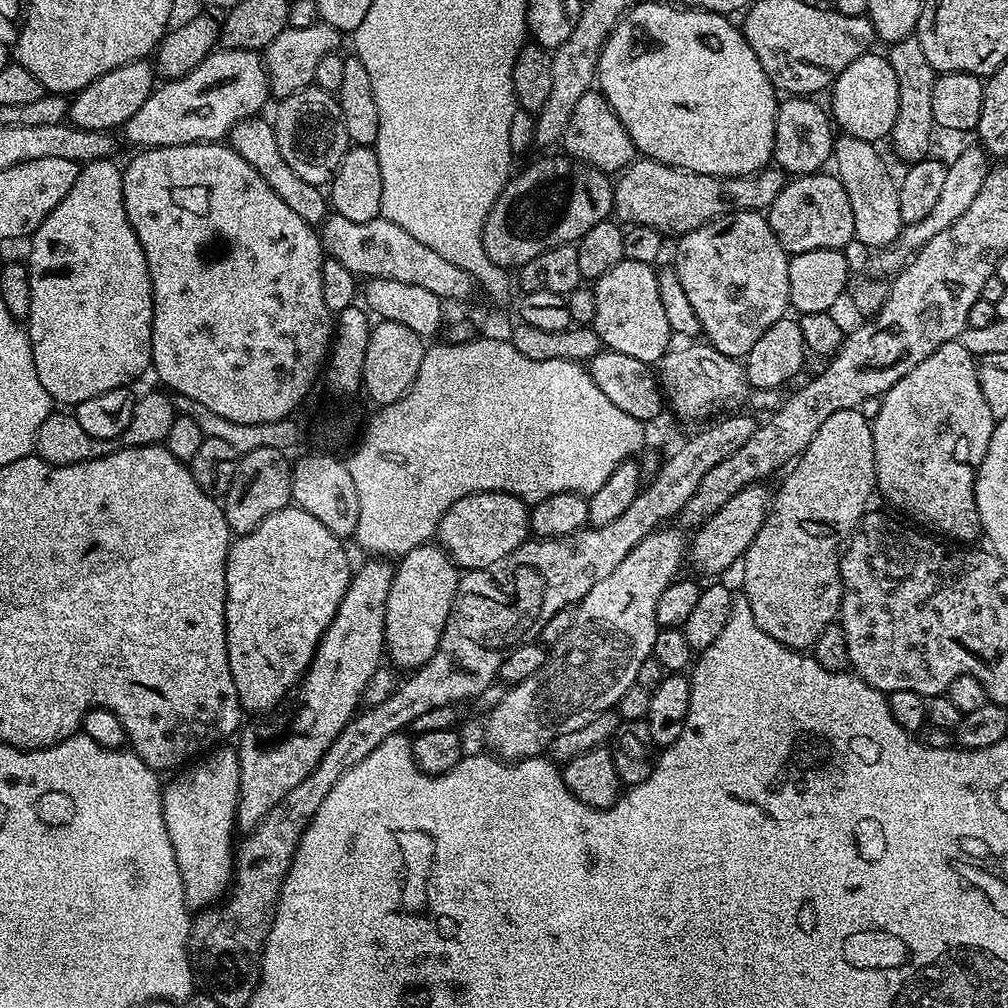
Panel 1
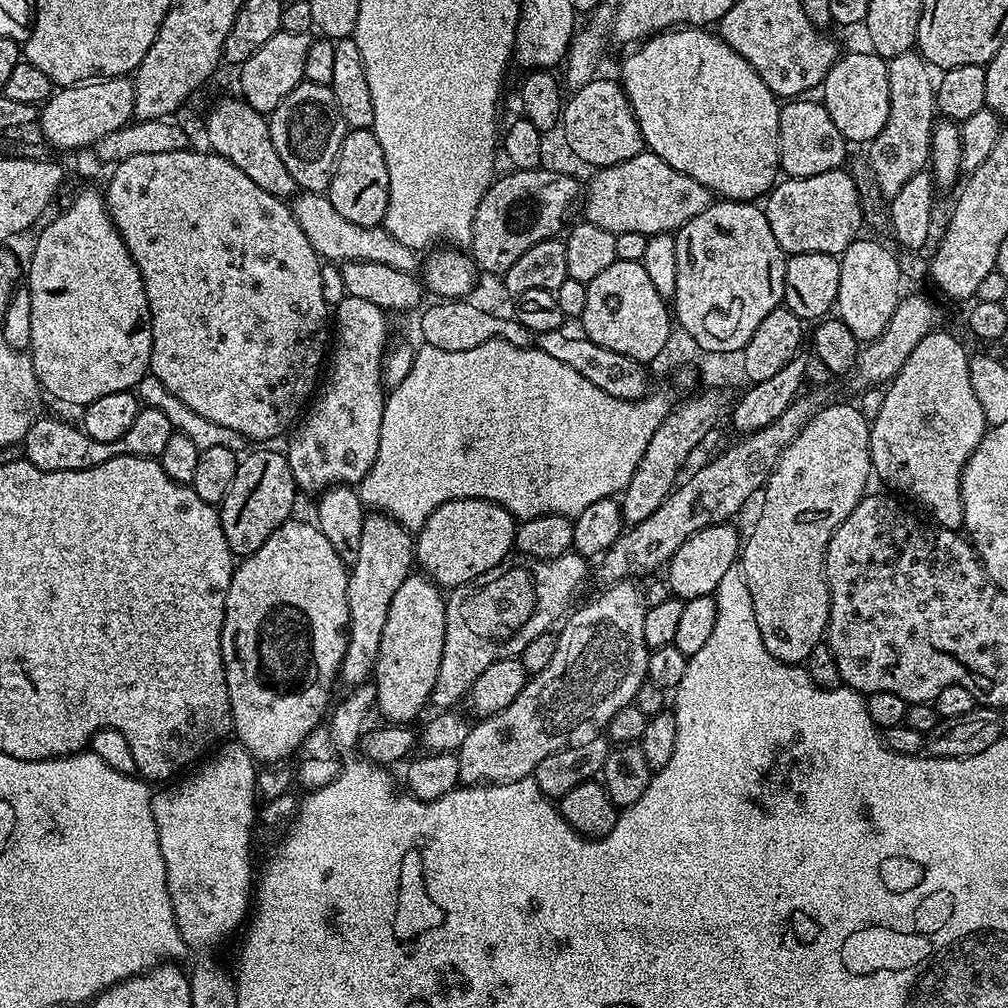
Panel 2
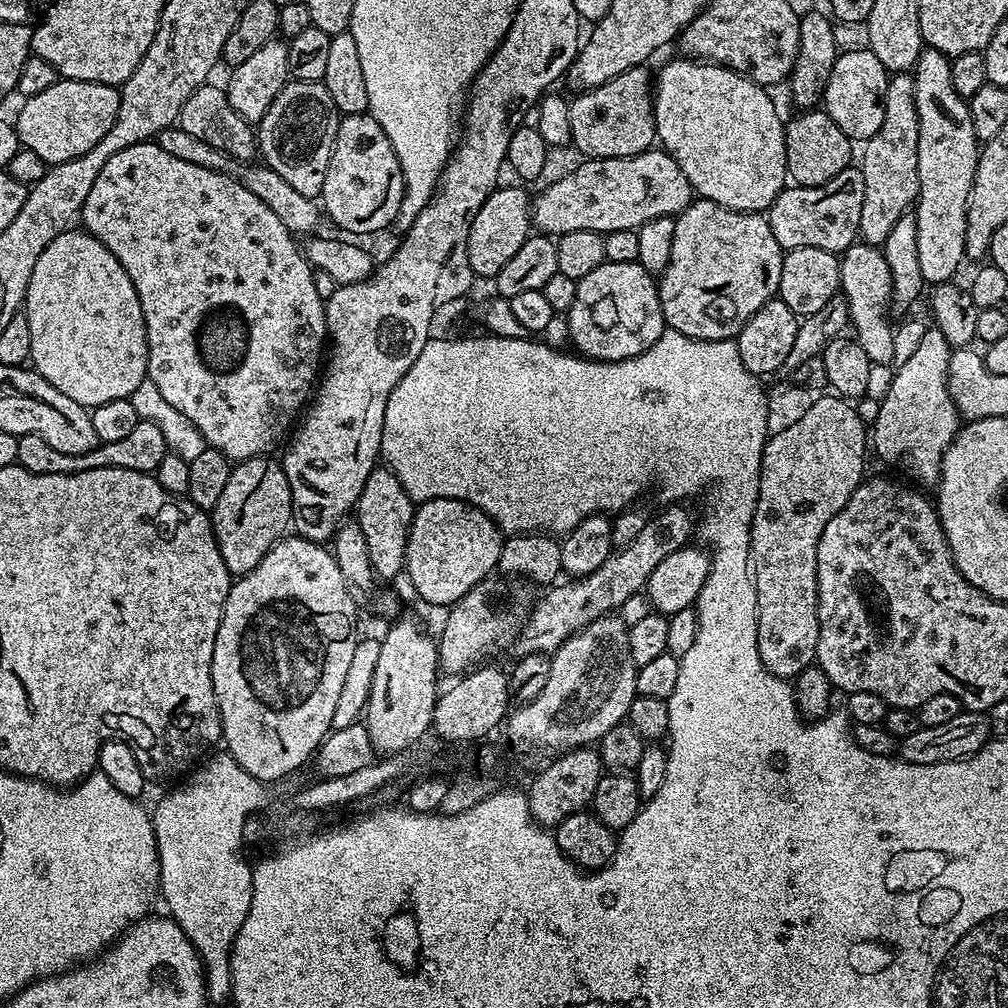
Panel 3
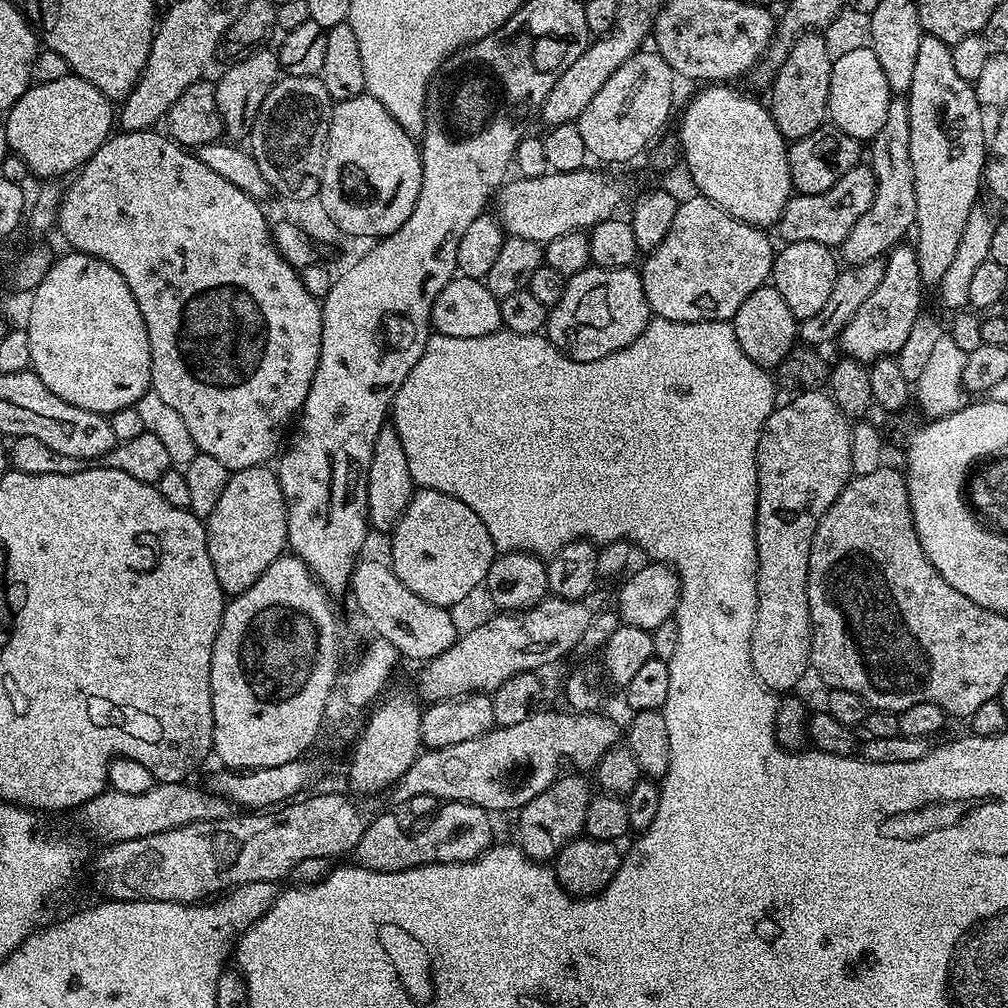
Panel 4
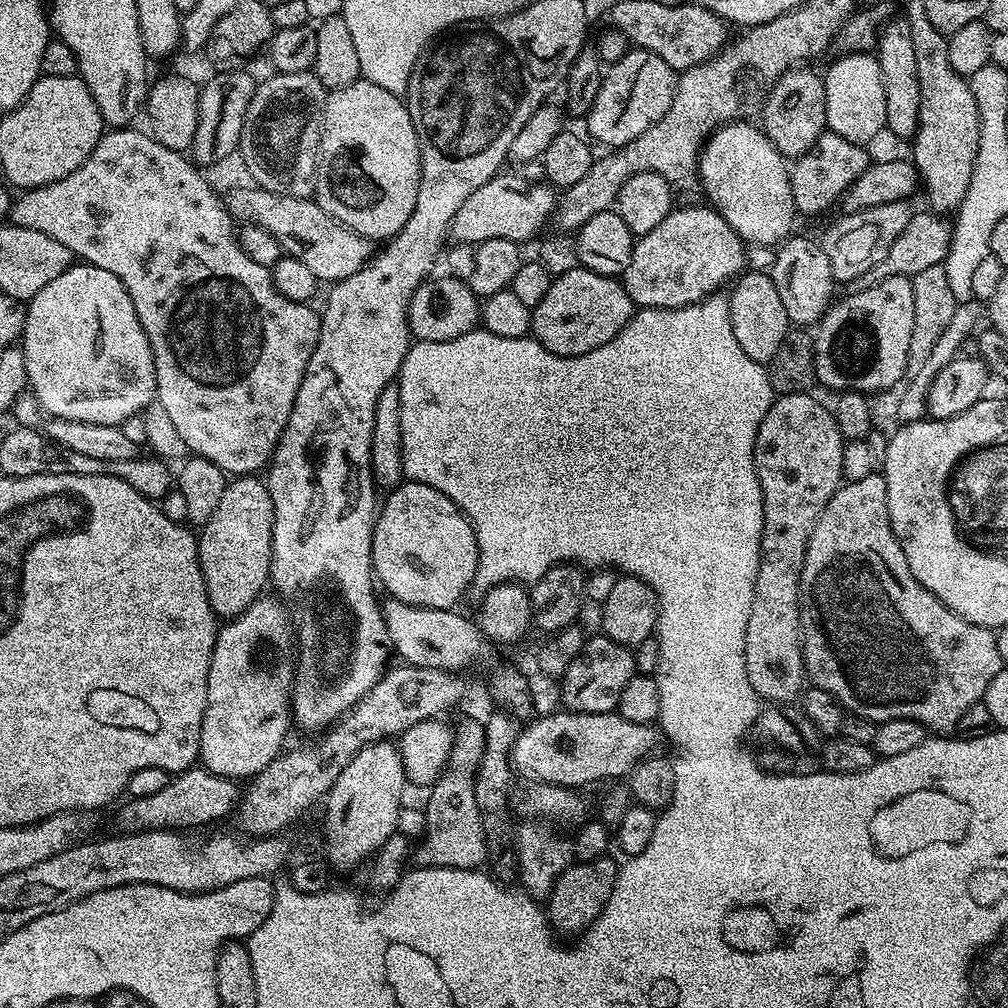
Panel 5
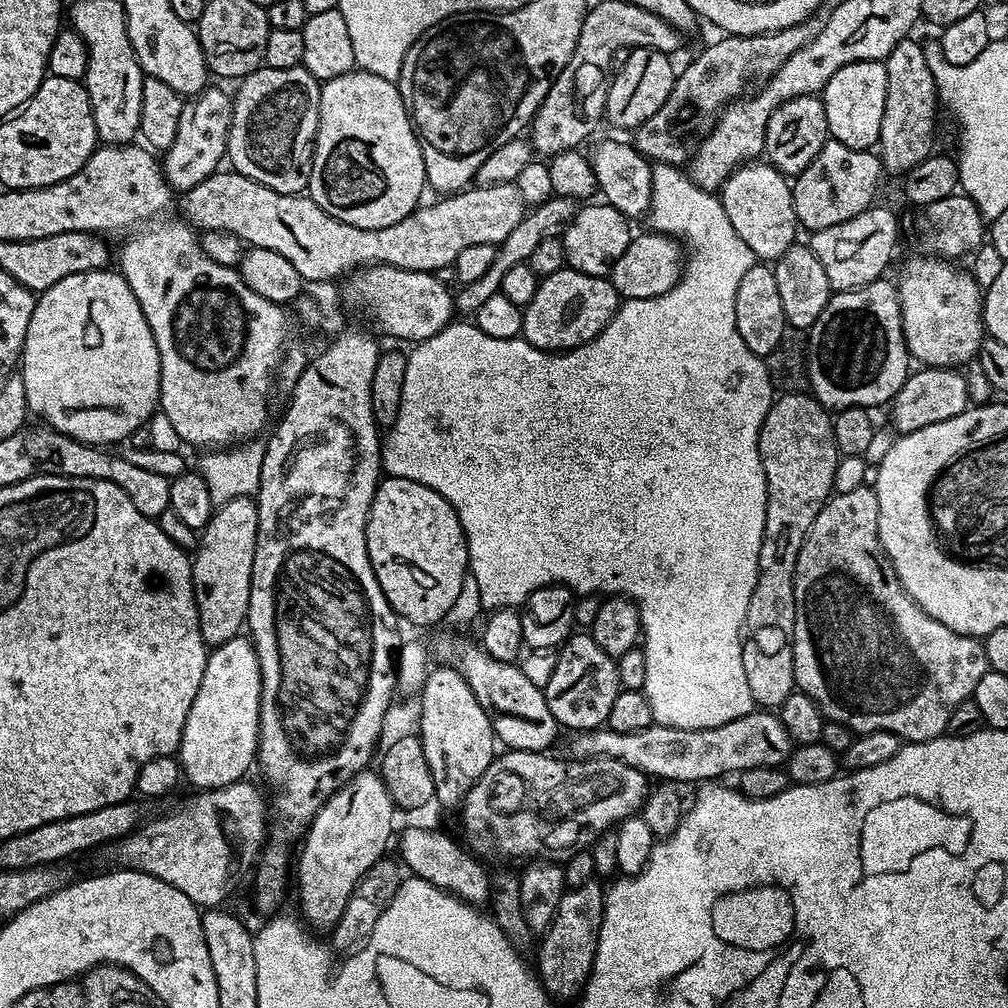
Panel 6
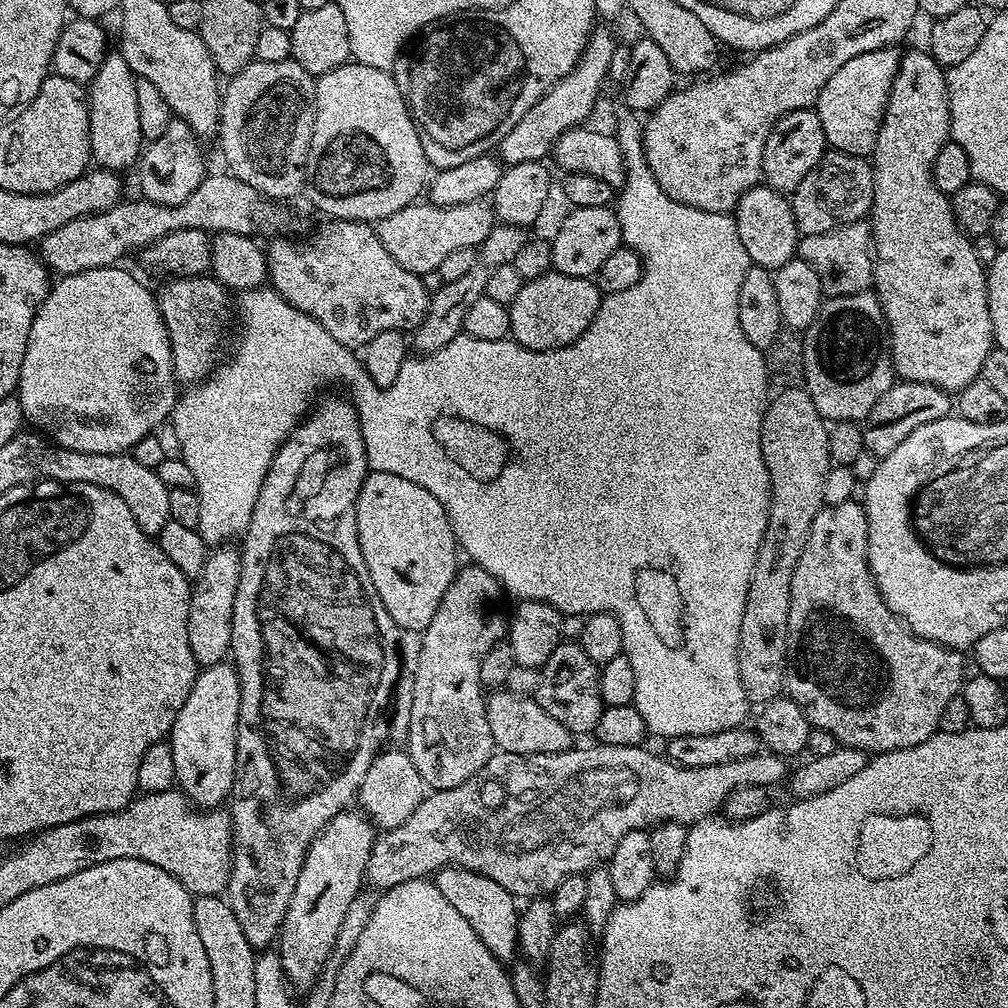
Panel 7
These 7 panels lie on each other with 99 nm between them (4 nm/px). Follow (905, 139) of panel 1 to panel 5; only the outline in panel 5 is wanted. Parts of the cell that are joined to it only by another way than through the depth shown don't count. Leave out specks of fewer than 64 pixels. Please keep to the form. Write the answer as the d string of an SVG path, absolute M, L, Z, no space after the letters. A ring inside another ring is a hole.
M903 200L890 202L882 206L870 206L860 212L849 212L841 215L841 220L836 220L824 232L822 247L826 258L830 258L830 270L833 281L851 282L862 277L871 267L885 258L890 251L890 246L898 238L898 234L906 229L906 224L913 215L913 209Z

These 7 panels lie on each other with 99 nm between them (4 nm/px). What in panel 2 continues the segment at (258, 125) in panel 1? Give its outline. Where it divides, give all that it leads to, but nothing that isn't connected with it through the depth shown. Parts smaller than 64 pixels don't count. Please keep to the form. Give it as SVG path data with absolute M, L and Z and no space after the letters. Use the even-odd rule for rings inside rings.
M242 98L236 100L220 100L208 112L204 120L204 132L208 135L207 147L216 155L226 158L250 182L262 186L266 194L281 198L292 198L297 195L298 189L290 170L286 170L286 162L274 150L274 138L270 138L270 126L265 113L254 110Z

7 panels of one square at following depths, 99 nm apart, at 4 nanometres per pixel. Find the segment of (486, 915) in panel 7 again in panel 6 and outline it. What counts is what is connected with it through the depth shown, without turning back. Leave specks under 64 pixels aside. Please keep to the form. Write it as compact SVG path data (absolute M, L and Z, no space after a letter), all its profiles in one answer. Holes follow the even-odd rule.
M408 828L400 836L400 856L403 867L408 867L413 877L430 882L444 892L451 892L466 904L484 906L489 903L489 870L476 861L479 859L471 851L451 840L446 833L435 832L432 828Z

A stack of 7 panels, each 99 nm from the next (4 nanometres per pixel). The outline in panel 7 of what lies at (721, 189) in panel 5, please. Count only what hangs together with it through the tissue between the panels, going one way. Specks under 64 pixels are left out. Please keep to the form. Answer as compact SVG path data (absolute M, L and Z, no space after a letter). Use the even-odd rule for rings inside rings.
M757 186L746 190L738 202L734 213L738 238L746 246L749 261L755 267L775 270L786 266L796 256L798 233L789 197L775 192L767 186Z

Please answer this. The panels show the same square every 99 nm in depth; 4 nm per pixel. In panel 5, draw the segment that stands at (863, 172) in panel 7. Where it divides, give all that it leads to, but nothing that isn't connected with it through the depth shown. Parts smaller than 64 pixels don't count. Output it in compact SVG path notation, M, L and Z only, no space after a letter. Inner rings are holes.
M823 132L818 142L806 154L795 157L788 177L790 190L794 194L794 206L801 217L820 216L839 205L848 193L848 187L866 171L870 163L867 147L846 142L838 134Z

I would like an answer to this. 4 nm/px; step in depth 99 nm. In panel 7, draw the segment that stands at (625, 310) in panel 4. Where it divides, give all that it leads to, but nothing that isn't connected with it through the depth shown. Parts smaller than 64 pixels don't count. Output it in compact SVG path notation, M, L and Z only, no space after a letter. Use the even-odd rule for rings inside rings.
M550 271L542 278L527 281L522 290L518 290L518 298L508 308L510 318L510 336L531 352L553 352L559 348L570 346L594 322L594 314L598 314L602 293L596 287L595 279L587 276L567 276L558 271Z

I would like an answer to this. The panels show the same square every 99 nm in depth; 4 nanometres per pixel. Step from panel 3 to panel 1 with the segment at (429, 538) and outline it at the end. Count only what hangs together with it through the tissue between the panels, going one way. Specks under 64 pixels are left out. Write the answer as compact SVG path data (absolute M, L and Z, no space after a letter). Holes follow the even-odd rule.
M479 492L458 498L442 518L438 543L461 570L494 566L529 539L529 511L528 504L505 492Z

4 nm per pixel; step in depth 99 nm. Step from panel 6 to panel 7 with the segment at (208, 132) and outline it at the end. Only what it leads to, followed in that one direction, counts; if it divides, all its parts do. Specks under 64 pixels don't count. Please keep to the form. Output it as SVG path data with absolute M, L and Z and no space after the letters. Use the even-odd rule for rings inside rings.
M173 118L170 126L166 126L162 138L147 141L146 147L141 151L138 161L140 168L140 192L143 199L162 205L181 205L194 190L203 182L206 169L204 169L204 148L201 137L186 126L186 122Z

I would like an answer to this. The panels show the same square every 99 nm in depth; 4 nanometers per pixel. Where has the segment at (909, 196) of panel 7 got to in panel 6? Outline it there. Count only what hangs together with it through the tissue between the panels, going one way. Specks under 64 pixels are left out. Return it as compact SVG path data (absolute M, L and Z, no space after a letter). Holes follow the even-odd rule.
M906 38L902 42L898 42L894 46L894 50L890 50L887 60L884 61L886 66L886 110L882 114L878 155L885 173L906 173L914 166L918 166L918 162L933 155L934 152L932 143L936 140L936 104L938 105L936 76L926 62L924 44L912 39ZM932 254L916 256L904 264L900 280L896 284L896 293L902 310L902 330L908 347L909 357L913 361L929 368L956 368L967 365L977 359L980 343L986 338L984 330L984 298L982 290L974 282L971 271L959 272L956 264Z

